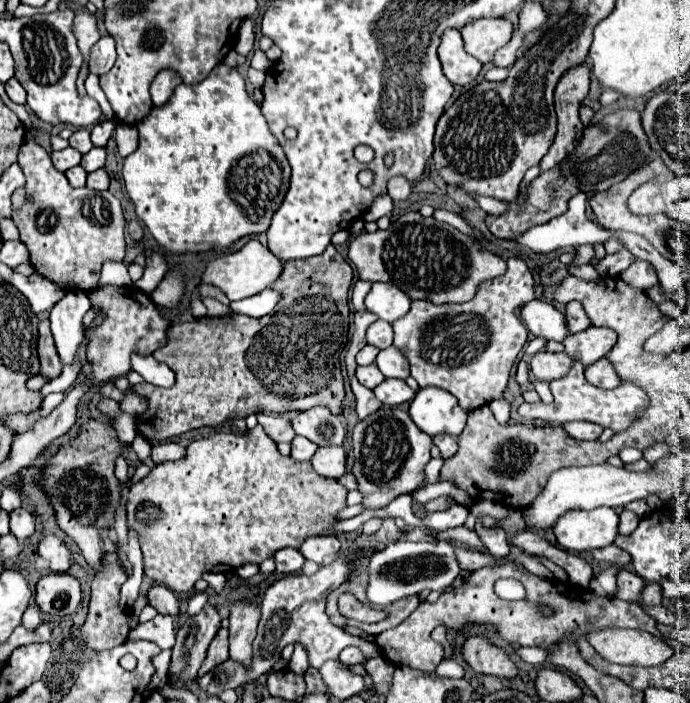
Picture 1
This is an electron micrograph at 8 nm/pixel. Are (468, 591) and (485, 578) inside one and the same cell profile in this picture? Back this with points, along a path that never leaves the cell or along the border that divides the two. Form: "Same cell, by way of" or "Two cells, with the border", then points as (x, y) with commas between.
Same cell, by way of (478, 590)

